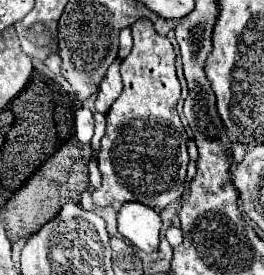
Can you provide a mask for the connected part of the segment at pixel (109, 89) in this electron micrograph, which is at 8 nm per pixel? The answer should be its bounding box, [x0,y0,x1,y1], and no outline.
[95,60,121,114]

